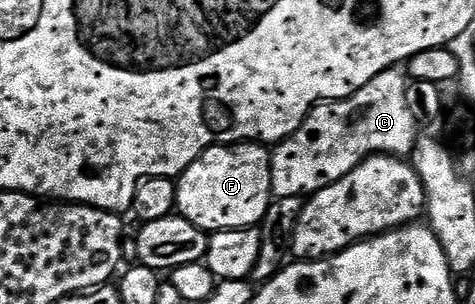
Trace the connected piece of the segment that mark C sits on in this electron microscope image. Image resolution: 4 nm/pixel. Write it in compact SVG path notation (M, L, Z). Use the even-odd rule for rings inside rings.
M398 67L377 74L349 98L316 104L303 125L271 152L271 190L276 197L310 197L325 186L345 178L368 156L410 157L417 125L405 103L409 80Z

